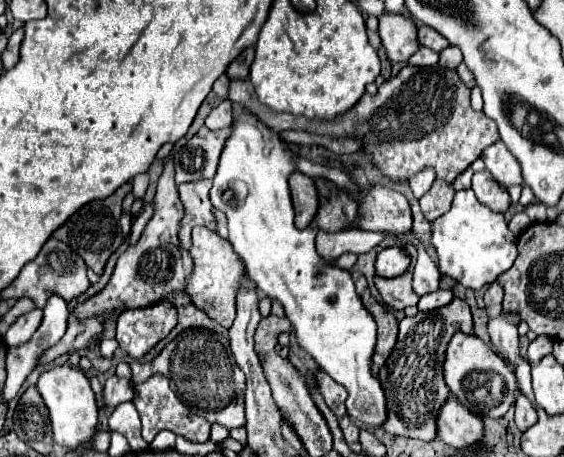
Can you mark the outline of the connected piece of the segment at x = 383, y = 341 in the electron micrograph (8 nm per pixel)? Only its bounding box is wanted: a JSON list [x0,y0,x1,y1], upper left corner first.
[351,271,397,375]

